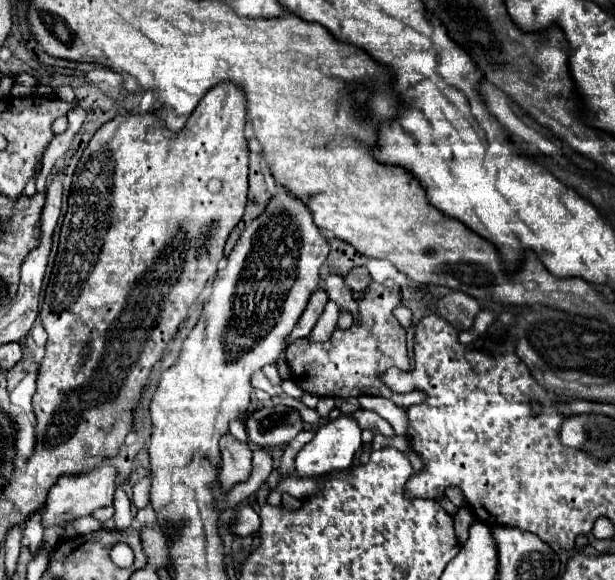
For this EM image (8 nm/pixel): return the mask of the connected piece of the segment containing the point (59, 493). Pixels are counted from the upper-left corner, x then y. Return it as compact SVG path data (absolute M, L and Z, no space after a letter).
M104 462L104 466L98 466L84 474L64 474L58 478L58 482L50 488L46 506L42 510L42 524L44 528L66 524L78 516L92 514L94 510L102 506L110 506L114 502L114 480L116 480L116 468L110 466L110 462Z

